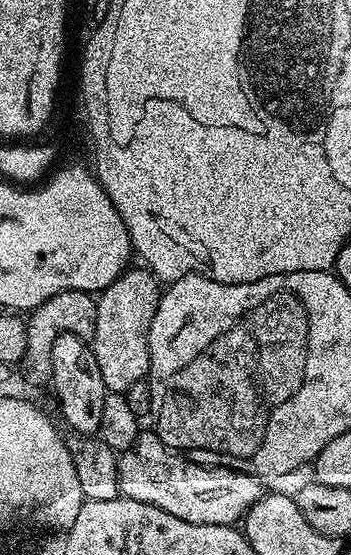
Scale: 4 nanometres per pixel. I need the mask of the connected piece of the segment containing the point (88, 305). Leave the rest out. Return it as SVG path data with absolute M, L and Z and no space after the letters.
M72 289L59 291L59 295L51 295L51 299L47 299L37 309L32 310L25 321L27 351L19 366L20 372L25 372L25 377L31 384L48 386L53 375L51 347L55 347L55 339L64 333L74 333L79 335L79 339L92 342L95 335L96 314L97 303L94 294Z

